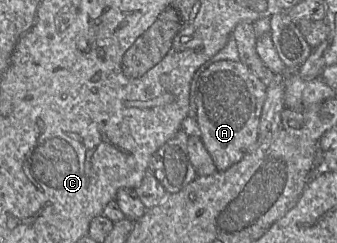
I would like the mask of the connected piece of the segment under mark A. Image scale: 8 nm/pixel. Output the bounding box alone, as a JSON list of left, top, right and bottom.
[189,62,266,171]

